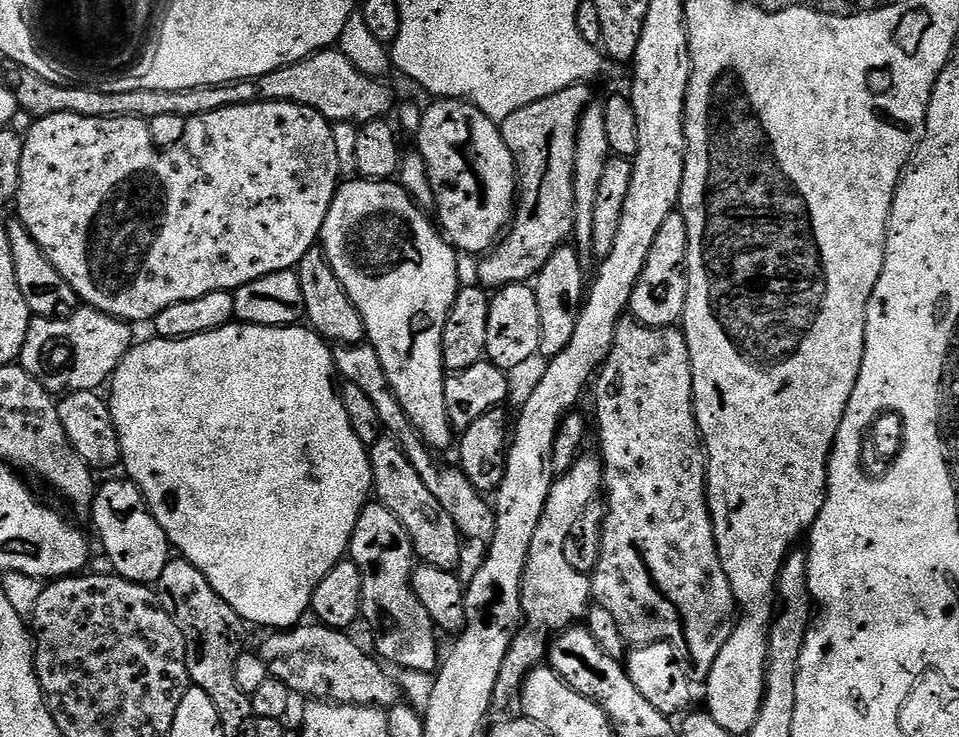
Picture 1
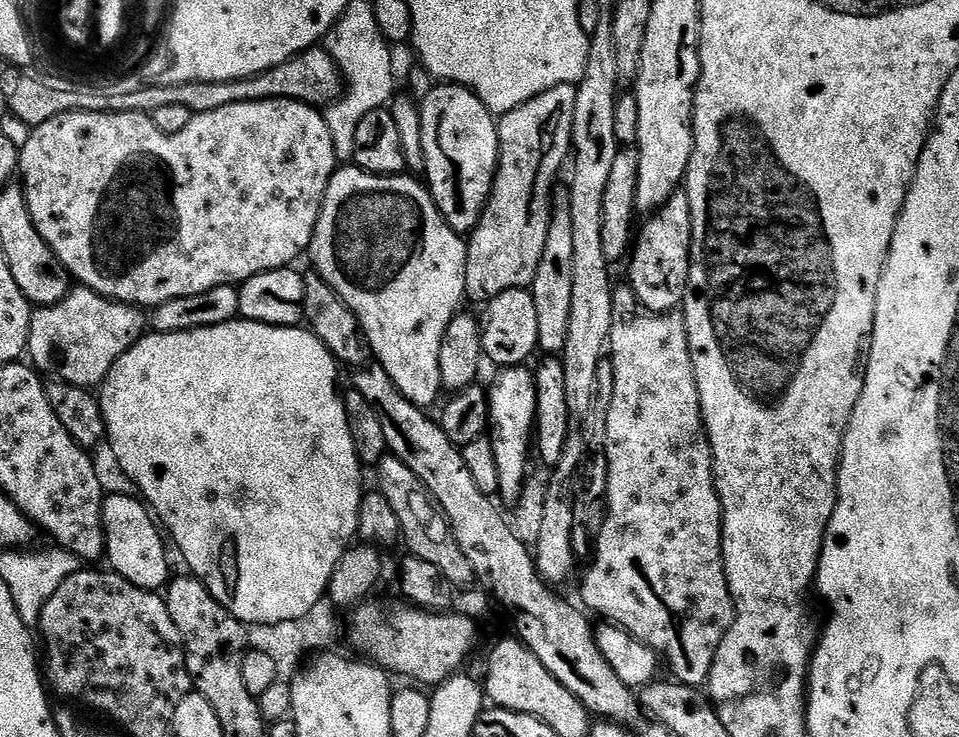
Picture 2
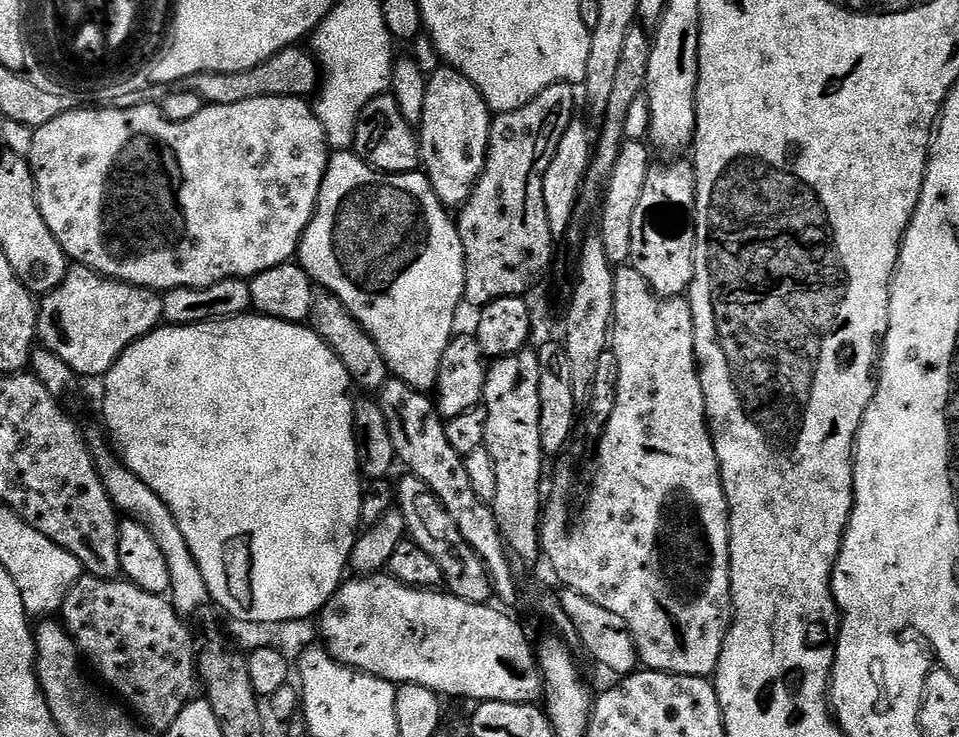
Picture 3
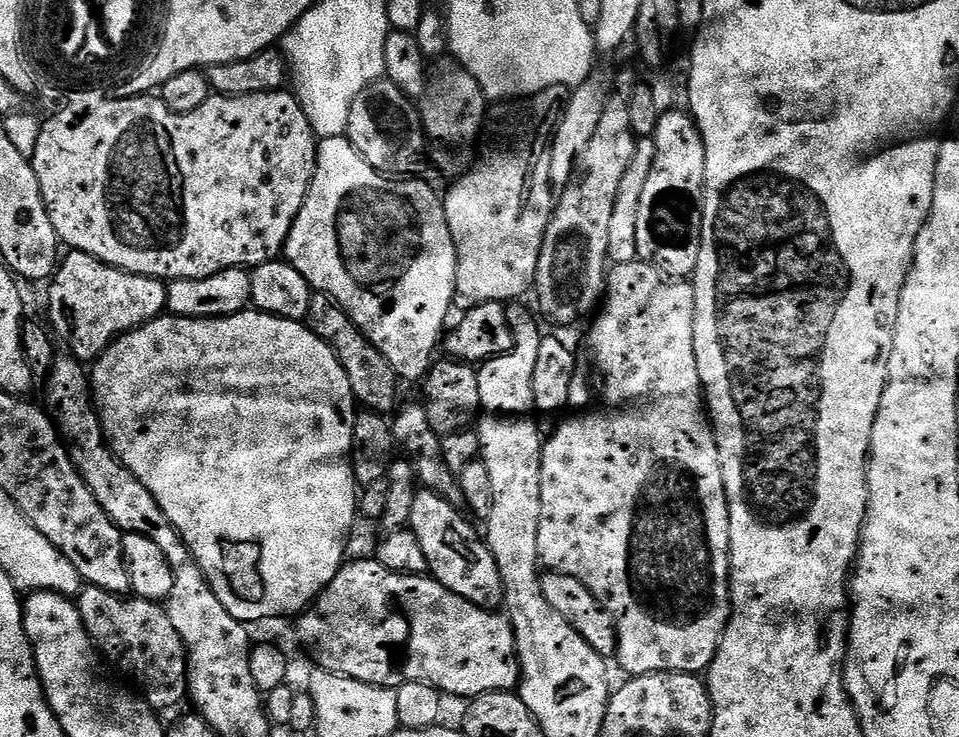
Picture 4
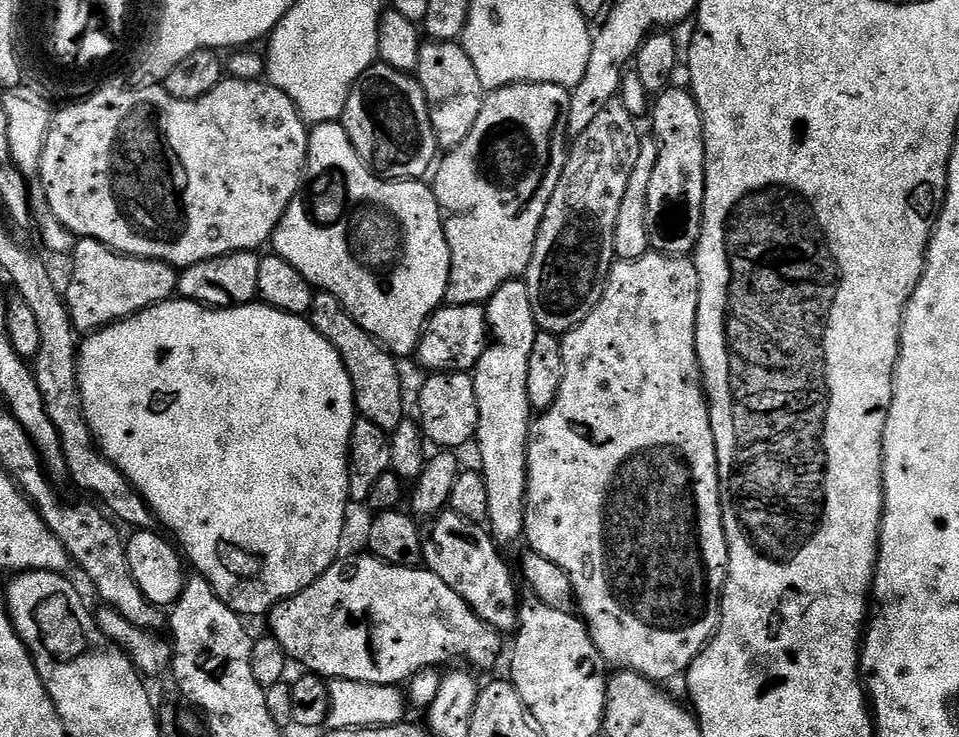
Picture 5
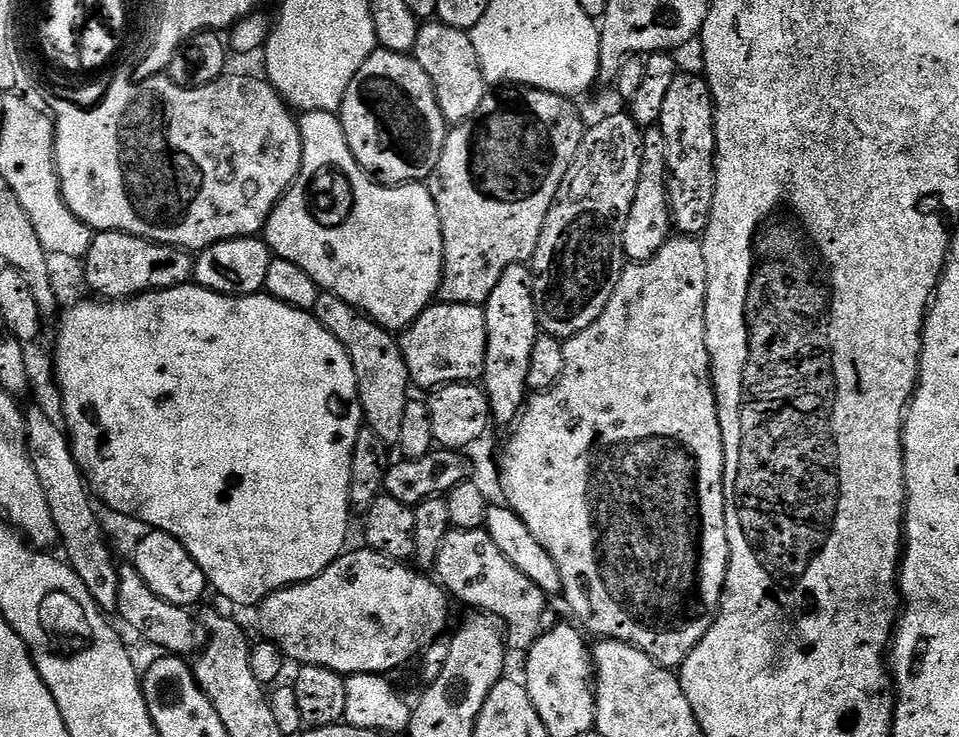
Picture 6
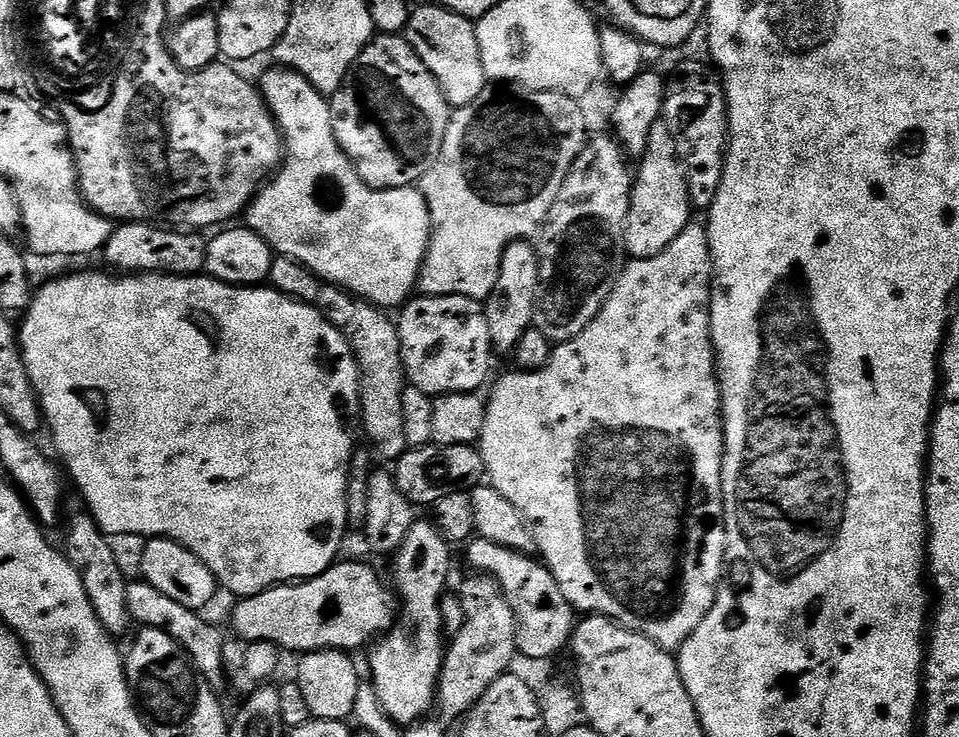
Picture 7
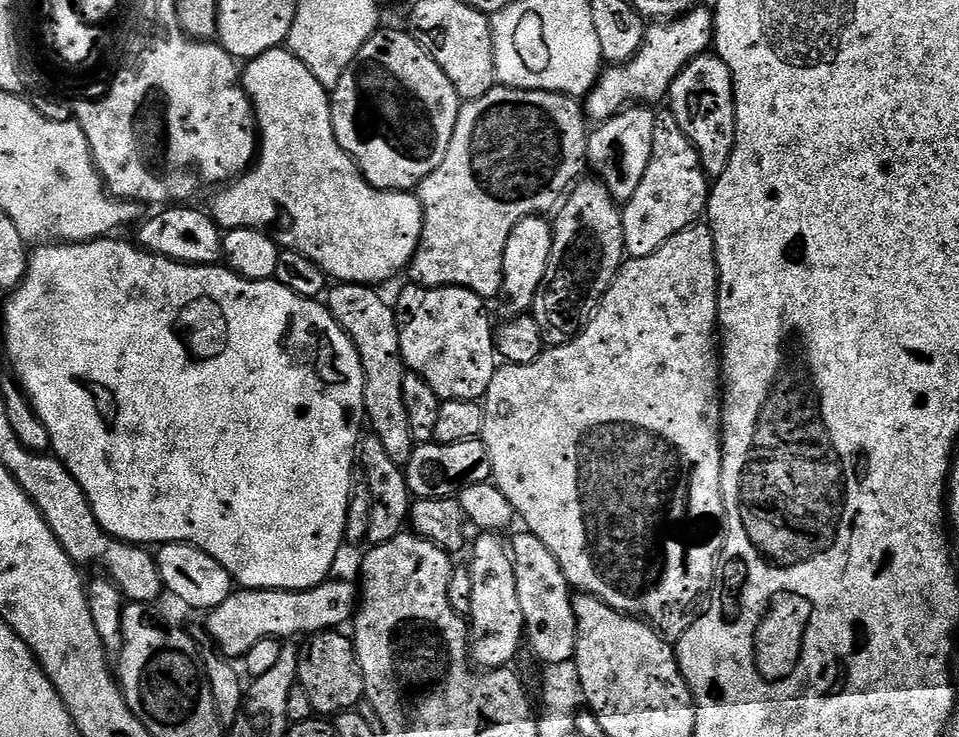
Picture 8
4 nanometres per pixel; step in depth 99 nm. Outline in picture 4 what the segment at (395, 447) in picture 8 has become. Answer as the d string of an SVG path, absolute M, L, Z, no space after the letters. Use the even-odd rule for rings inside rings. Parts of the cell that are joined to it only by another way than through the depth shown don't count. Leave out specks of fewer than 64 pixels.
M313 292L306 323L314 335L322 338L322 342L326 342L334 350L342 370L346 370L346 378L350 378L350 390L354 394L357 405L370 412L395 413L398 407L397 374L390 366L390 362L386 362L386 358L382 358L380 351L364 337L362 330L354 326L351 318L326 294Z

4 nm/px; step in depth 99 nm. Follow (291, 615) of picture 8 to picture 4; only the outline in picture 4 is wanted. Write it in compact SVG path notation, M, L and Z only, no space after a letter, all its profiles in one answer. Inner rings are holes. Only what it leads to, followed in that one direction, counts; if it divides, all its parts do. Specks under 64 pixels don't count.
M368 558L368 560L349 559L344 563L338 570L336 577L330 582L330 586L323 588L319 596L303 612L299 613L296 622L297 638L304 643L305 650L316 659L315 663L319 667L325 668L327 672L337 672L343 676L354 678L358 682L366 682L379 688L398 689L406 682L422 682L434 686L442 694L448 695L449 692L452 696L475 698L487 692L511 692L520 682L520 658L516 653L516 635L507 615L496 610L474 606L474 602L466 602L466 598L458 598L458 594L446 590L446 586L433 580L431 575L407 576L401 572L391 572L374 558Z

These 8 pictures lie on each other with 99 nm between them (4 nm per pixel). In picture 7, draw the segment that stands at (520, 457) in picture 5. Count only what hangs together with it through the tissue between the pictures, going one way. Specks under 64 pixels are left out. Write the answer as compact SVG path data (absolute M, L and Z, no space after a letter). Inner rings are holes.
M516 240L502 254L500 282L486 301L492 347L497 353L515 353L518 342L536 319L536 291L540 289L540 257L528 240Z

